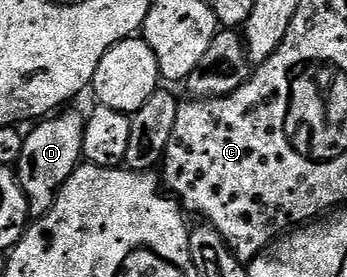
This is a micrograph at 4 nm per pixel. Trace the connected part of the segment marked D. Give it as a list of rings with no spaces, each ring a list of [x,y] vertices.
[[[63,110],[58,114],[52,115],[50,118],[40,119],[32,127],[36,128],[31,133],[28,131],[23,138],[23,149],[21,150],[21,158],[17,165],[17,175],[21,190],[27,199],[27,211],[35,218],[49,214],[49,210],[53,206],[61,186],[65,186],[65,182],[75,173],[75,169],[79,167],[83,160],[83,125],[85,123],[85,116],[82,111],[80,113],[67,111],[71,110]]]

